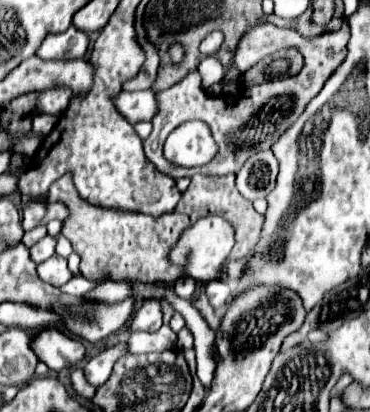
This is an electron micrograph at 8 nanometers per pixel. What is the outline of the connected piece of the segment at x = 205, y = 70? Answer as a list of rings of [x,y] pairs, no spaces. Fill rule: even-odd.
[[[207,56],[198,66],[204,89],[222,80],[232,66],[224,67],[214,56]]]

